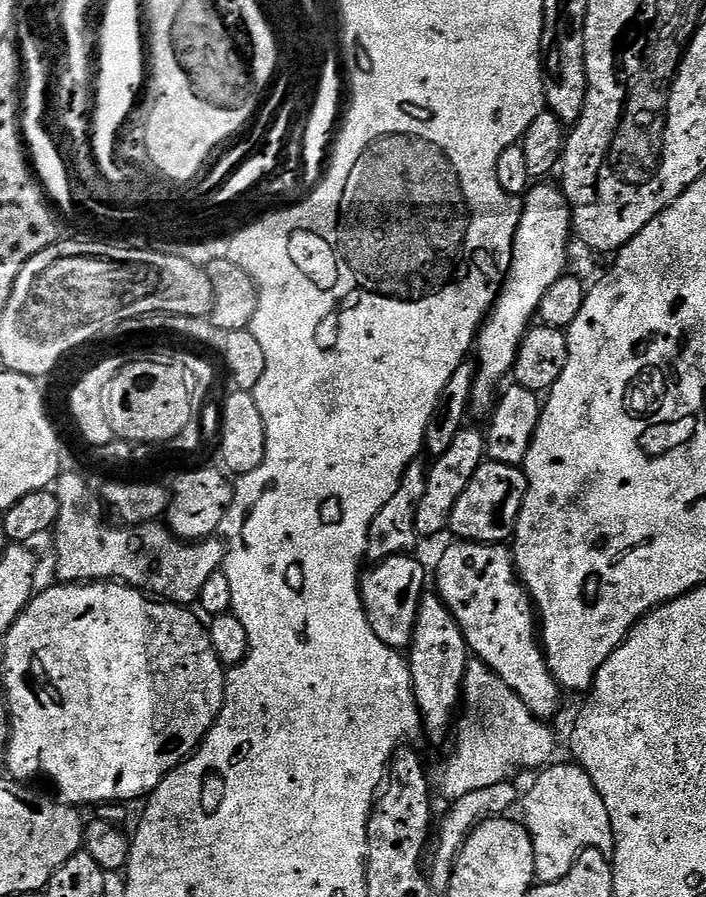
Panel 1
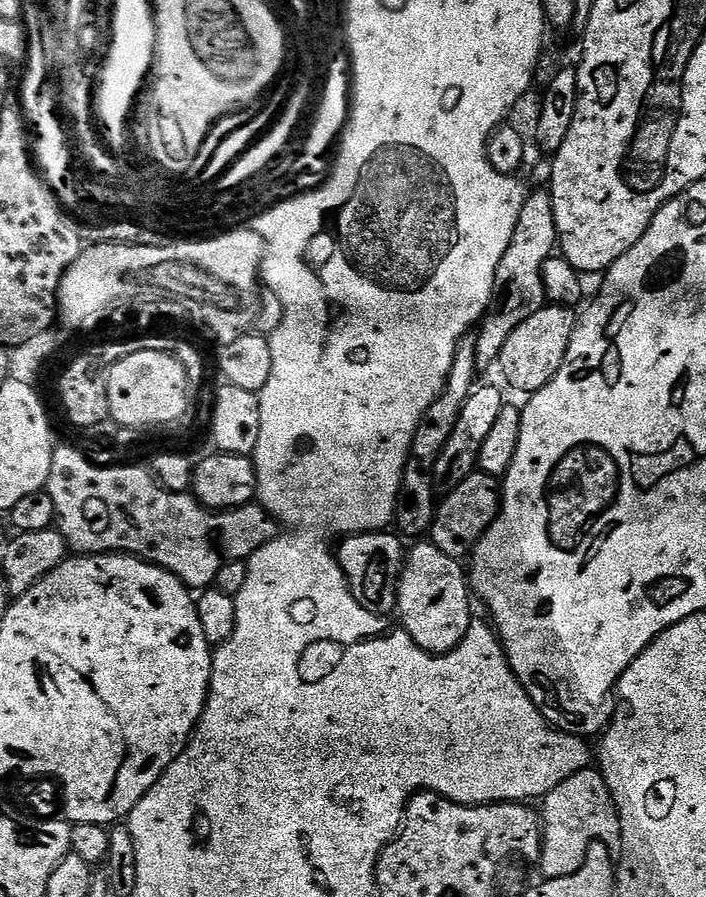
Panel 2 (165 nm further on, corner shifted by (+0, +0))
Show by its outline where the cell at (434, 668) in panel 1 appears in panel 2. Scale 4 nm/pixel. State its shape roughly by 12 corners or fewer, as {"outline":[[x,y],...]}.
{"outline":[[436,544],[404,558],[398,617],[422,650],[457,648],[470,580]]}

